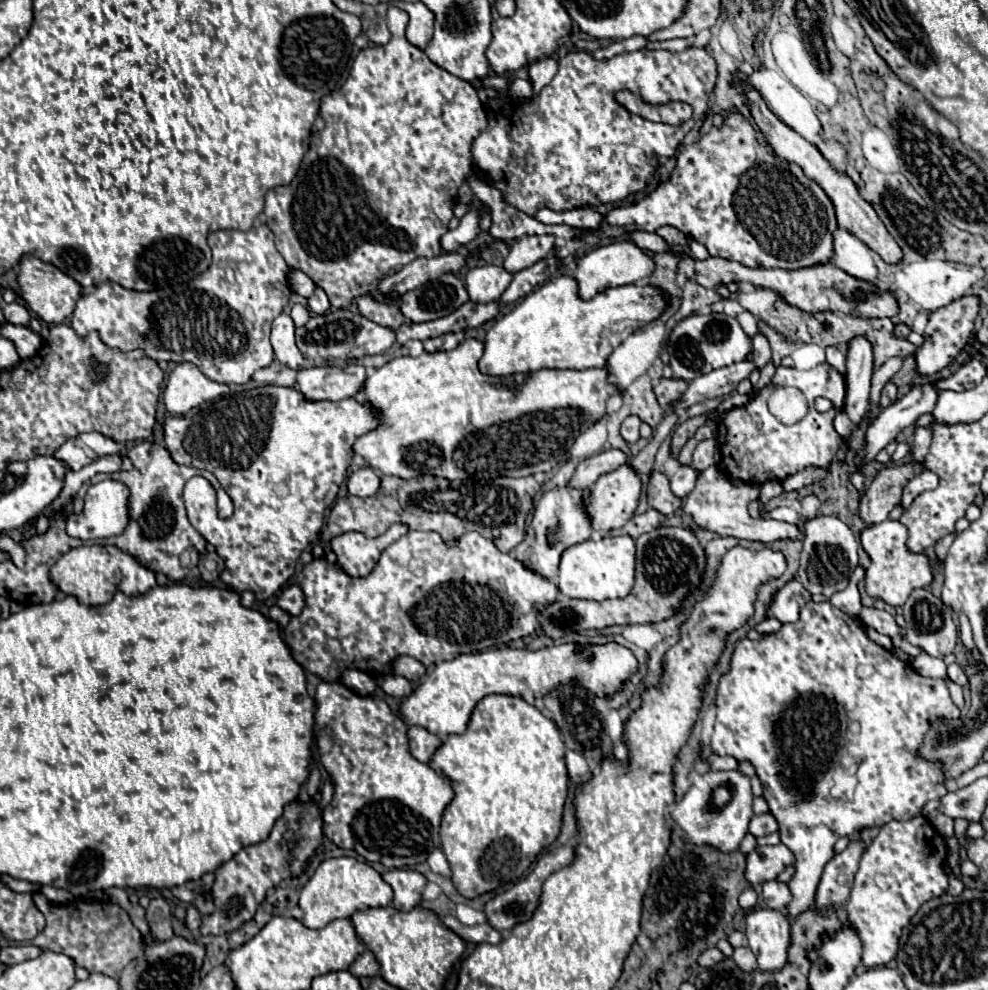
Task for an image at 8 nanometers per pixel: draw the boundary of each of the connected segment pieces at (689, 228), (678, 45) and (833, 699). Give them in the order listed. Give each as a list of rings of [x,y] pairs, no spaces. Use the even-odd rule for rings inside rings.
[[[730,113],[724,119],[724,127],[712,129],[696,141],[688,141],[678,151],[678,161],[672,177],[658,185],[642,201],[626,207],[614,207],[604,215],[604,223],[596,231],[588,231],[598,239],[620,237],[632,231],[654,233],[662,225],[672,225],[684,235],[690,235],[702,243],[712,257],[724,257],[738,261],[744,267],[780,267],[780,269],[802,269],[818,263],[828,263],[832,257],[832,233],[836,231],[836,215],[826,193],[808,177],[804,177],[798,165],[780,159],[768,145],[764,135],[752,127],[752,123],[740,115]],[[754,243],[758,253],[752,253]]]
[[[672,39],[672,41],[656,41],[656,43],[648,43],[646,49],[666,49],[666,51],[684,51],[688,45],[692,45],[694,39]]]
[[[808,603],[802,613],[800,619],[796,623],[784,623],[782,629],[774,635],[768,635],[766,639],[760,641],[750,641],[750,639],[742,639],[736,643],[736,651],[732,655],[732,665],[730,665],[730,673],[724,675],[720,679],[718,685],[718,697],[716,697],[716,723],[714,723],[714,733],[710,739],[710,751],[714,755],[734,755],[738,761],[748,759],[754,767],[756,767],[756,775],[762,781],[764,787],[764,797],[770,805],[770,813],[778,819],[780,825],[780,837],[782,843],[794,851],[796,855],[796,863],[794,863],[794,877],[788,881],[788,889],[792,891],[792,901],[786,907],[786,915],[788,917],[796,917],[802,915],[804,911],[808,911],[814,905],[816,899],[816,887],[820,883],[820,875],[824,871],[824,865],[834,857],[834,843],[840,837],[850,837],[854,833],[858,833],[864,827],[872,827],[872,825],[884,825],[888,821],[902,821],[902,819],[912,819],[920,813],[922,805],[932,801],[932,799],[940,799],[946,793],[946,785],[944,785],[944,777],[942,777],[942,769],[938,763],[930,763],[924,761],[916,755],[924,733],[930,727],[930,721],[938,719],[938,717],[946,717],[946,719],[958,719],[960,717],[960,709],[952,703],[948,687],[942,679],[932,679],[932,677],[922,677],[920,673],[916,673],[910,663],[900,661],[892,651],[886,651],[884,647],[876,645],[874,641],[868,639],[862,623],[856,617],[850,617],[846,613],[842,613],[840,609],[836,609],[830,603]],[[850,721],[858,721],[860,731],[856,735],[856,739],[852,741],[852,745],[846,739],[846,731],[848,731],[848,723]],[[844,769],[852,769],[854,775],[850,775],[854,779],[854,785],[846,785],[846,773]]]

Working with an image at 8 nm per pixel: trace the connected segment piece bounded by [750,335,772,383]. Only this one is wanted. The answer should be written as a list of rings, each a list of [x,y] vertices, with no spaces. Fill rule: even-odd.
[[[756,335],[756,337],[754,337],[754,341],[752,341],[752,351],[754,351],[756,371],[752,371],[750,381],[752,381],[752,383],[756,383],[756,381],[758,381],[758,375],[760,375],[760,369],[762,369],[766,363],[770,363],[770,355],[772,355],[772,353],[770,353],[770,345],[768,345],[766,337]]]

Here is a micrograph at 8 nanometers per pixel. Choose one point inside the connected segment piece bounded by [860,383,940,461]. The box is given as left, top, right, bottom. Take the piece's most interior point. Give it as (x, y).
(922, 399)

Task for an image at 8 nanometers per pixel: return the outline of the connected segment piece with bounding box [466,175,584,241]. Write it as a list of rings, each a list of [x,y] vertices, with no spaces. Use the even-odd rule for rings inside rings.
[[[468,175],[466,183],[474,191],[474,195],[490,207],[490,211],[492,211],[490,235],[494,239],[512,241],[512,239],[526,237],[526,235],[554,235],[558,241],[568,241],[570,237],[584,239],[584,231],[578,231],[578,229],[572,229],[566,225],[544,225],[544,223],[536,221],[534,217],[524,215],[516,207],[508,205],[498,189],[490,187],[488,183],[480,181],[474,175]]]

